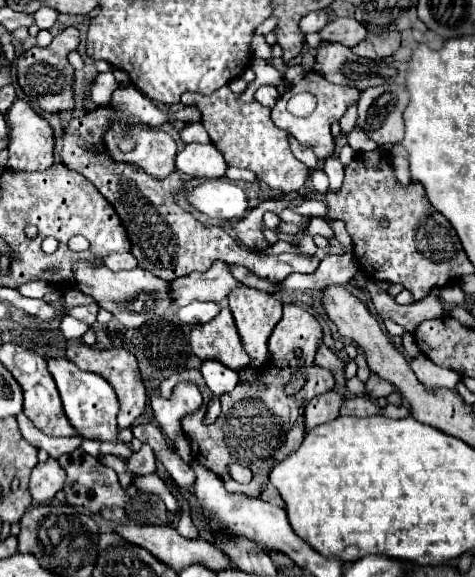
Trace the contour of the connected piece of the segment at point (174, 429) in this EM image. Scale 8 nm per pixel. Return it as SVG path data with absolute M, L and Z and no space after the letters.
M180 383L180 387L174 389L174 395L170 399L162 399L158 388L150 393L150 407L156 413L156 423L162 427L168 439L174 439L182 431L182 415L188 411L196 411L200 405L202 395L192 383Z

